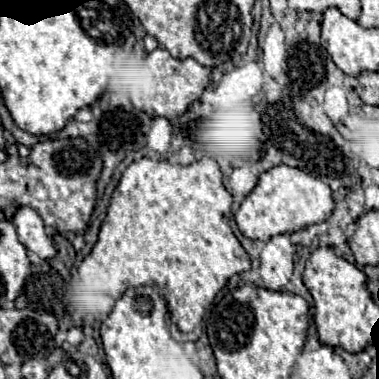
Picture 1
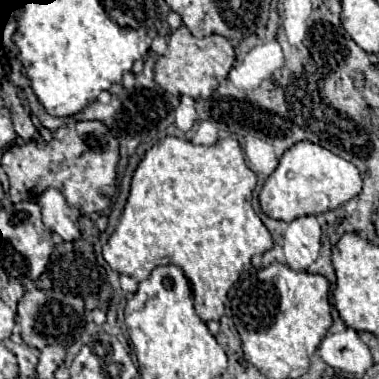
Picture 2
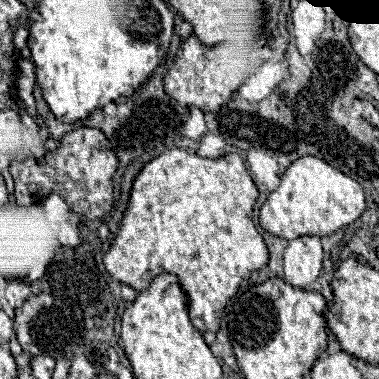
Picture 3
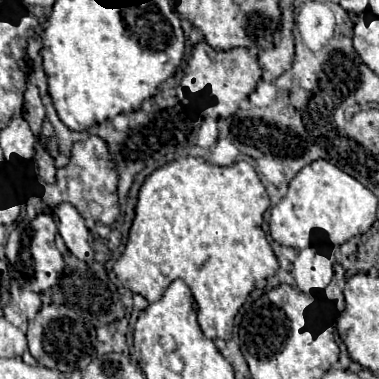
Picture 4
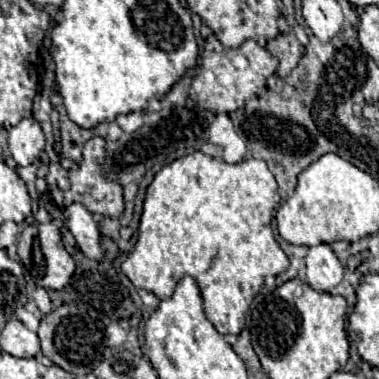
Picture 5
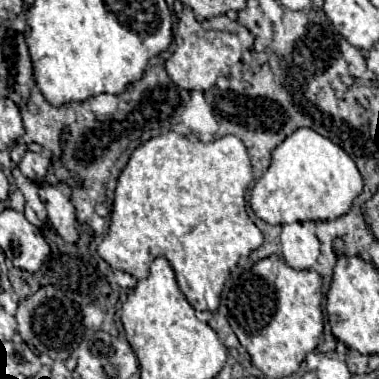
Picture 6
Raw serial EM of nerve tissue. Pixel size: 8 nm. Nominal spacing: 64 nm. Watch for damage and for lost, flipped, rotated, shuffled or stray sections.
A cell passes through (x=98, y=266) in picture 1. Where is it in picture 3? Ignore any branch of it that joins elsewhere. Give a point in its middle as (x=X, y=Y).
(x=188, y=216)

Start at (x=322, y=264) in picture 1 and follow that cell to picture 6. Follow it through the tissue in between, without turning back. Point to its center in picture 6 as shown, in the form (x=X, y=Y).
(x=364, y=312)

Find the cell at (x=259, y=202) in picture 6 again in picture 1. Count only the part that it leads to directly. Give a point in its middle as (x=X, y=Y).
(x=286, y=200)

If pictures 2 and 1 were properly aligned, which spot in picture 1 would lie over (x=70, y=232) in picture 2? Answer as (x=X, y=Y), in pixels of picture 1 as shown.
(x=45, y=250)

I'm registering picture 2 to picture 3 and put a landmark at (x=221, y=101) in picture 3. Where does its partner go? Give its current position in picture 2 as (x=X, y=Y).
(x=213, y=87)

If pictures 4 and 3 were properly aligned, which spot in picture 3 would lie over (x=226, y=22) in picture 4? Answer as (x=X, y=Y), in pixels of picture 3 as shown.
(x=217, y=13)

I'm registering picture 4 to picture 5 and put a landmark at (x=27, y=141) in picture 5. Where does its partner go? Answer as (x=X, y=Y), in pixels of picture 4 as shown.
(x=17, y=141)

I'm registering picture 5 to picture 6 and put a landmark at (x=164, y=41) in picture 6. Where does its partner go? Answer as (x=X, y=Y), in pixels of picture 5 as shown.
(x=192, y=61)

